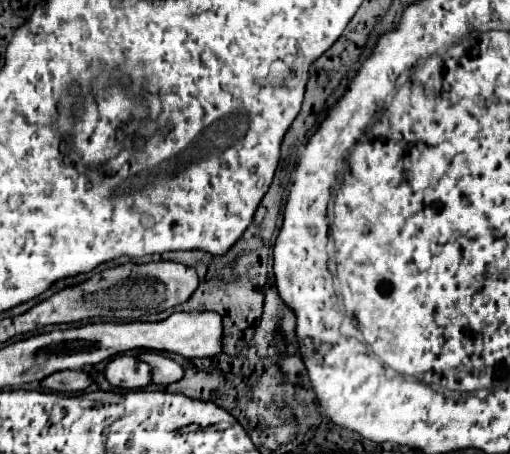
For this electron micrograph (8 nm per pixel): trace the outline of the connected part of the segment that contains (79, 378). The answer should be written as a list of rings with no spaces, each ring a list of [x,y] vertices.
[[[63,370],[51,374],[47,380],[41,382],[43,388],[55,390],[55,392],[81,392],[87,386],[93,384],[93,378],[83,370]]]

